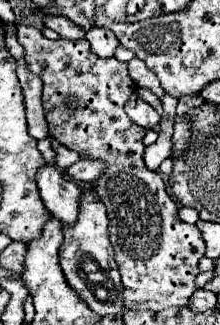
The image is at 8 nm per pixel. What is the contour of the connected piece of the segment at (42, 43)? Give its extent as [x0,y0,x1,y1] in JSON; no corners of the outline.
[16,25,204,309]

